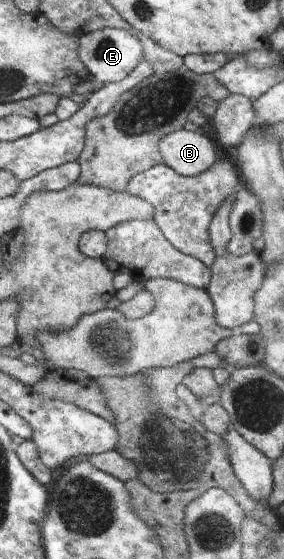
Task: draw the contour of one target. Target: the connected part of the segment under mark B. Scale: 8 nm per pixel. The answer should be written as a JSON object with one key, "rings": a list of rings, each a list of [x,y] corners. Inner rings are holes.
{"rings":[[[182,128],[162,136],[158,144],[162,163],[178,174],[193,177],[206,172],[219,160],[214,144],[200,130]]]}

